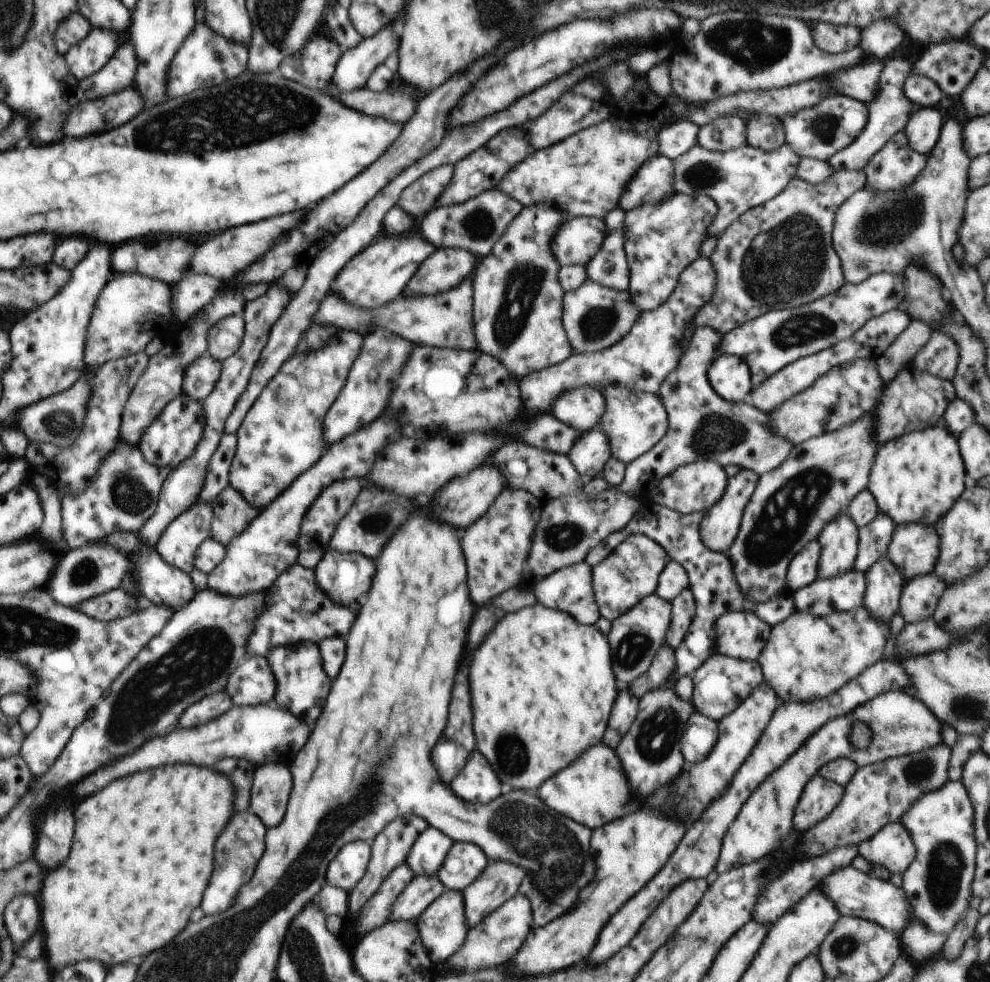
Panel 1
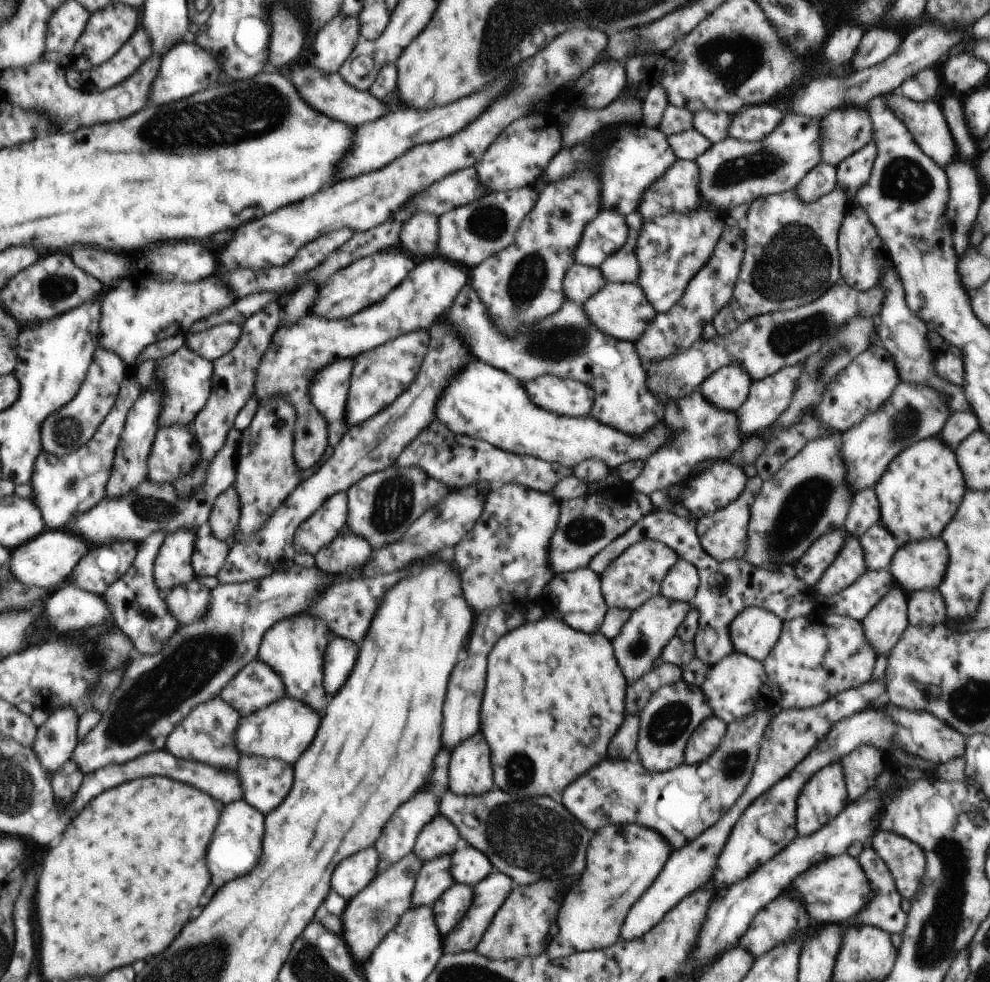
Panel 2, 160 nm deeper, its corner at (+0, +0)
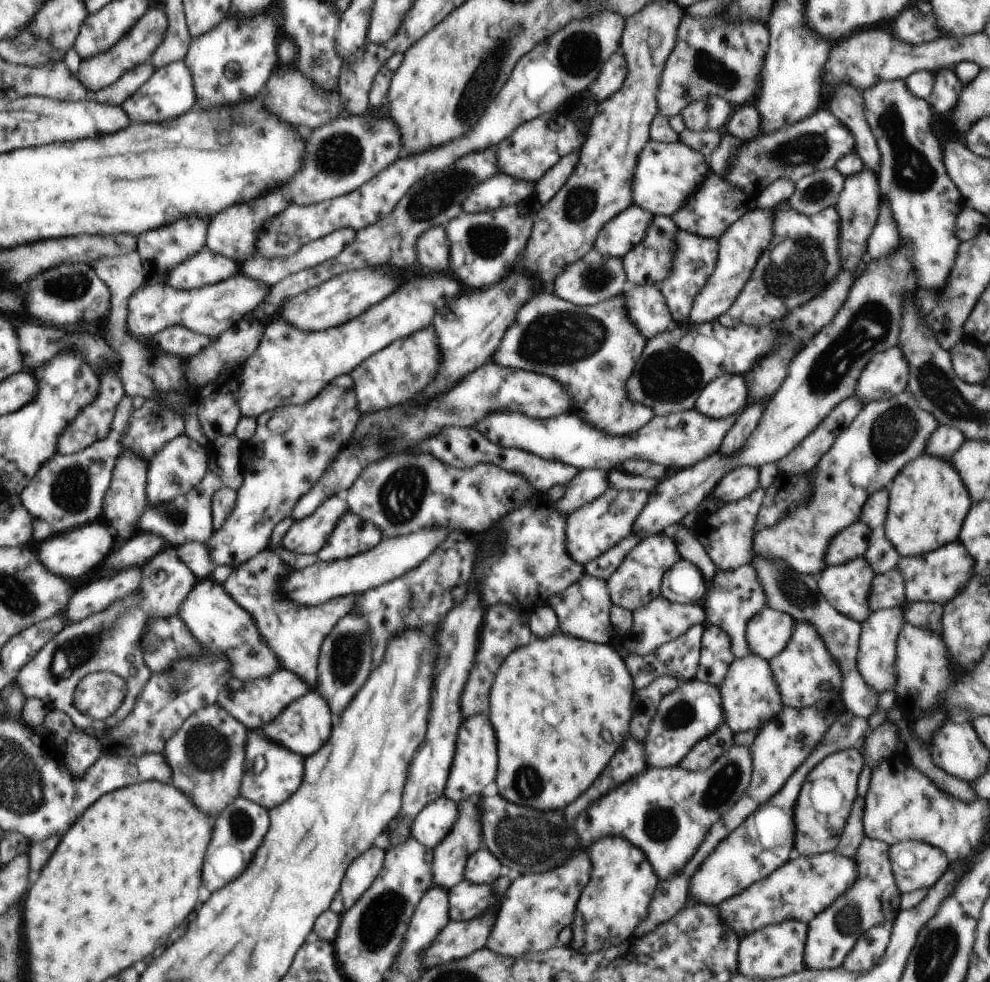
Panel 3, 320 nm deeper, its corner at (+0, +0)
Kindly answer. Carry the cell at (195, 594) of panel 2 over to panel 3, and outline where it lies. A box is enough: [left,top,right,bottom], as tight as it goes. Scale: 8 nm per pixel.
[177,578,281,682]

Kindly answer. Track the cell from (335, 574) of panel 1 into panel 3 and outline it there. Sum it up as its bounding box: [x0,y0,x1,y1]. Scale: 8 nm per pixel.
[317,512,382,562]

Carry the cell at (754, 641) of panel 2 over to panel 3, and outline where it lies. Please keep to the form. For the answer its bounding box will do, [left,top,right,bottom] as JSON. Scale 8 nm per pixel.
[747,606,795,661]

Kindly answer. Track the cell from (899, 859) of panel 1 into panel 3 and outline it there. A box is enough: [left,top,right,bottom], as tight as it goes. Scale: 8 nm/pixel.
[889,841,949,893]

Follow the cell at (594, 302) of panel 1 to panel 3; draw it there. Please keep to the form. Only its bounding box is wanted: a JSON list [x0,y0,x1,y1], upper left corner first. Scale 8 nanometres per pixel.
[620,281,675,340]

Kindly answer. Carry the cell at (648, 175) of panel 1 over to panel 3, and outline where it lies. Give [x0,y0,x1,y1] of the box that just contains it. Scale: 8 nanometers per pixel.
[670,170,756,238]

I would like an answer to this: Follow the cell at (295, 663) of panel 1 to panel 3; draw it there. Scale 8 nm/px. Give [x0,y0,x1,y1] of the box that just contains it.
[222,551,356,691]

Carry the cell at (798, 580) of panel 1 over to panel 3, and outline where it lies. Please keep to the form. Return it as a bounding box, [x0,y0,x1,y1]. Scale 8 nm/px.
[826,522,872,566]

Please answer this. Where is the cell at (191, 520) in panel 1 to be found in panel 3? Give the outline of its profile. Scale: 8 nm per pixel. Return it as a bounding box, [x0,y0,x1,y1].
[14,546,197,734]

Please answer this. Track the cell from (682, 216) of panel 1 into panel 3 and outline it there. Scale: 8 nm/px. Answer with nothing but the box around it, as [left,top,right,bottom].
[654,229,719,324]

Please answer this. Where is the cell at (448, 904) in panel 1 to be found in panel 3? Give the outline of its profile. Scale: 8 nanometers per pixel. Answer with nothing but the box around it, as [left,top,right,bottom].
[448,879,494,921]

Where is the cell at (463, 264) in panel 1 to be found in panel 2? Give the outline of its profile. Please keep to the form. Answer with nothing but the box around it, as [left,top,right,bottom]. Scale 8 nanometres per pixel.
[254,255,470,470]

